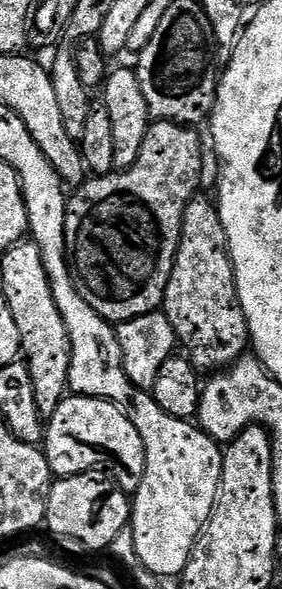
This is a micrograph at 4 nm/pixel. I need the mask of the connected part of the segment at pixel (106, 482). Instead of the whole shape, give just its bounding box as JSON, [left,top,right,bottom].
[45,472,132,552]

